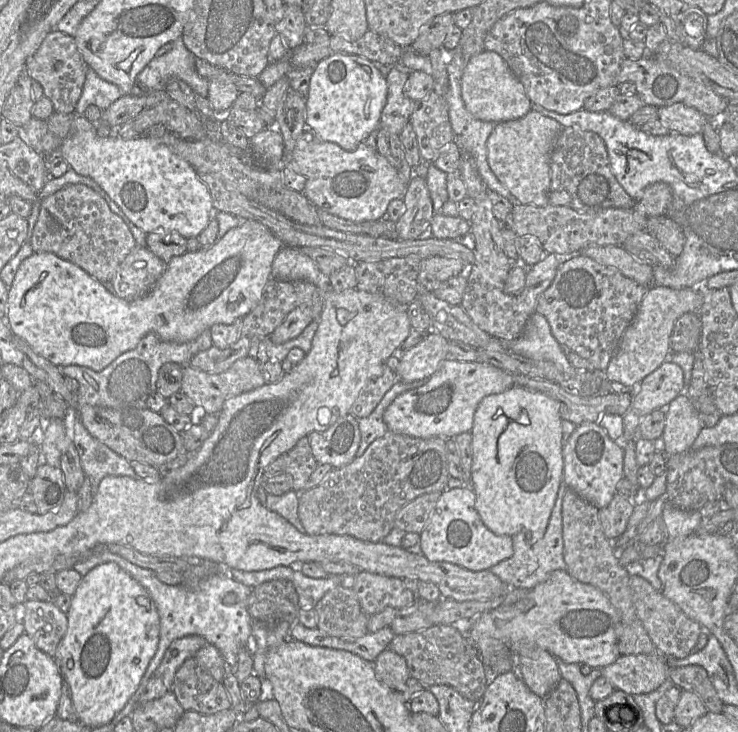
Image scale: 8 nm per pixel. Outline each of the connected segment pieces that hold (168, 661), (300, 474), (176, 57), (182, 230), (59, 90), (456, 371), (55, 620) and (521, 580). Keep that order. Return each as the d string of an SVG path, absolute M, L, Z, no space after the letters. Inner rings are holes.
M188 635L176 639L165 651L164 657L153 676L160 677L168 691L171 691L176 671L206 644L207 641L198 635Z
M307 436L301 438L291 450L283 454L283 457L283 471L292 477L292 490L301 493L318 466Z
M183 37L172 41L172 48L163 56L154 57L148 65L138 74L137 81L143 83L150 91L165 90L171 78L178 78L186 82L196 93L208 99L209 80L201 77L195 68L196 56L187 49Z
M74 115L61 153L78 174L95 180L146 233L176 231L186 238L197 237L211 218L215 218L215 211L219 211L214 208L211 193L194 167L154 138L103 137L85 115Z
M53 29L44 38L40 47L28 58L26 69L29 76L41 85L44 96L51 100L54 111L74 113L89 69L78 50L74 37Z
M445 360L424 385L397 396L386 408L383 420L394 433L453 439L471 431L476 408L484 397L504 392L513 385L511 373L488 363Z
M26 600L23 605L25 613L22 623L25 633L30 636L38 649L54 658L68 628L67 613L62 612L56 604L42 600Z
M562 480L544 535L540 539L528 541L526 539L526 532L531 531L522 530L516 533L512 536L513 555L489 569L508 588L532 589L536 585L546 581L553 571L567 571L567 565L563 557L564 543L562 528L562 500L567 489L568 487Z

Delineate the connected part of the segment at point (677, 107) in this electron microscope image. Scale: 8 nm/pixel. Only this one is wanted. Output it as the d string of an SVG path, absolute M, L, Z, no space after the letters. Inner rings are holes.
M683 103L658 108L659 120L670 132L682 135L702 133L705 123L709 120L704 114Z

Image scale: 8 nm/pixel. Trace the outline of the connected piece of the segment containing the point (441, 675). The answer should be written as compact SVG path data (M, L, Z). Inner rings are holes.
M432 625L423 631L395 635L388 649L404 657L410 676L423 687L448 685L471 701L480 701L487 687L486 666L477 649L451 625Z

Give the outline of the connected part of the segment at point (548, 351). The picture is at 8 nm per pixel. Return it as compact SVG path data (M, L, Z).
M533 313L522 334L506 344L513 353L520 356L551 361L564 373L577 370L570 364L565 348L554 338L547 319L541 314Z

